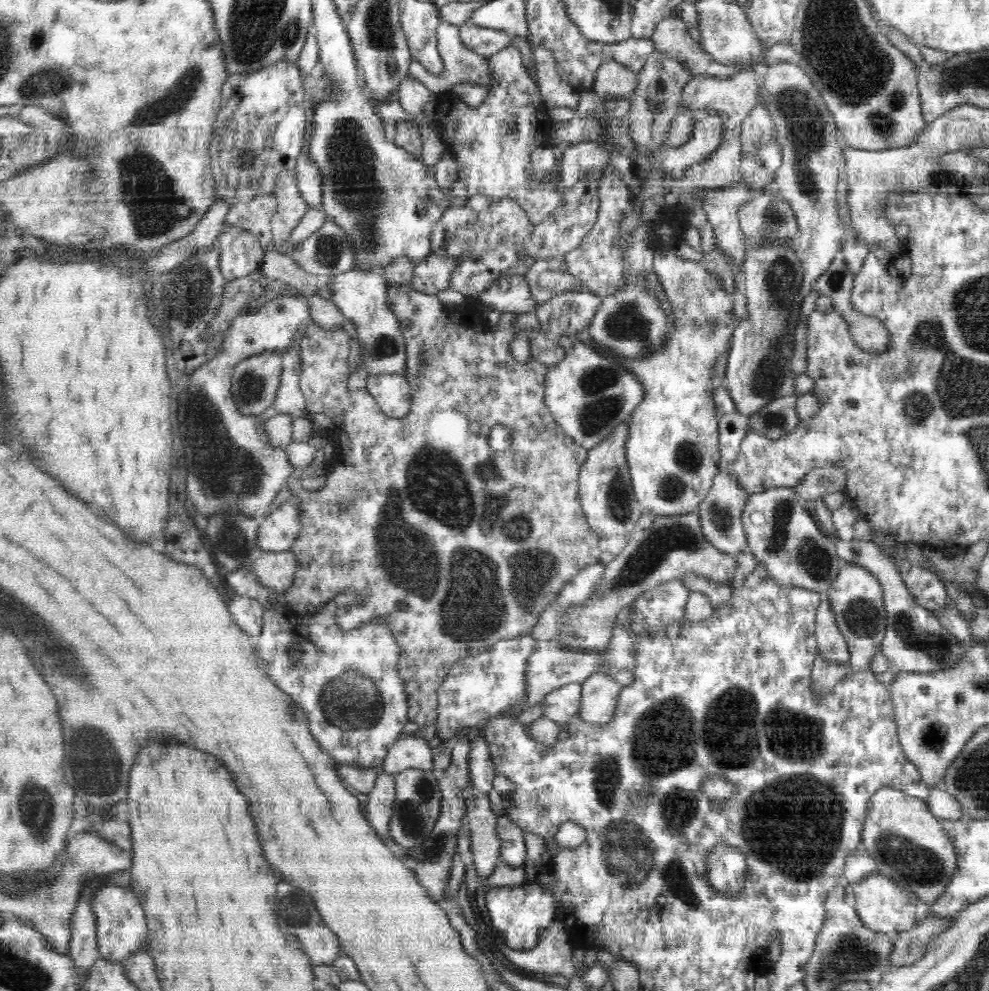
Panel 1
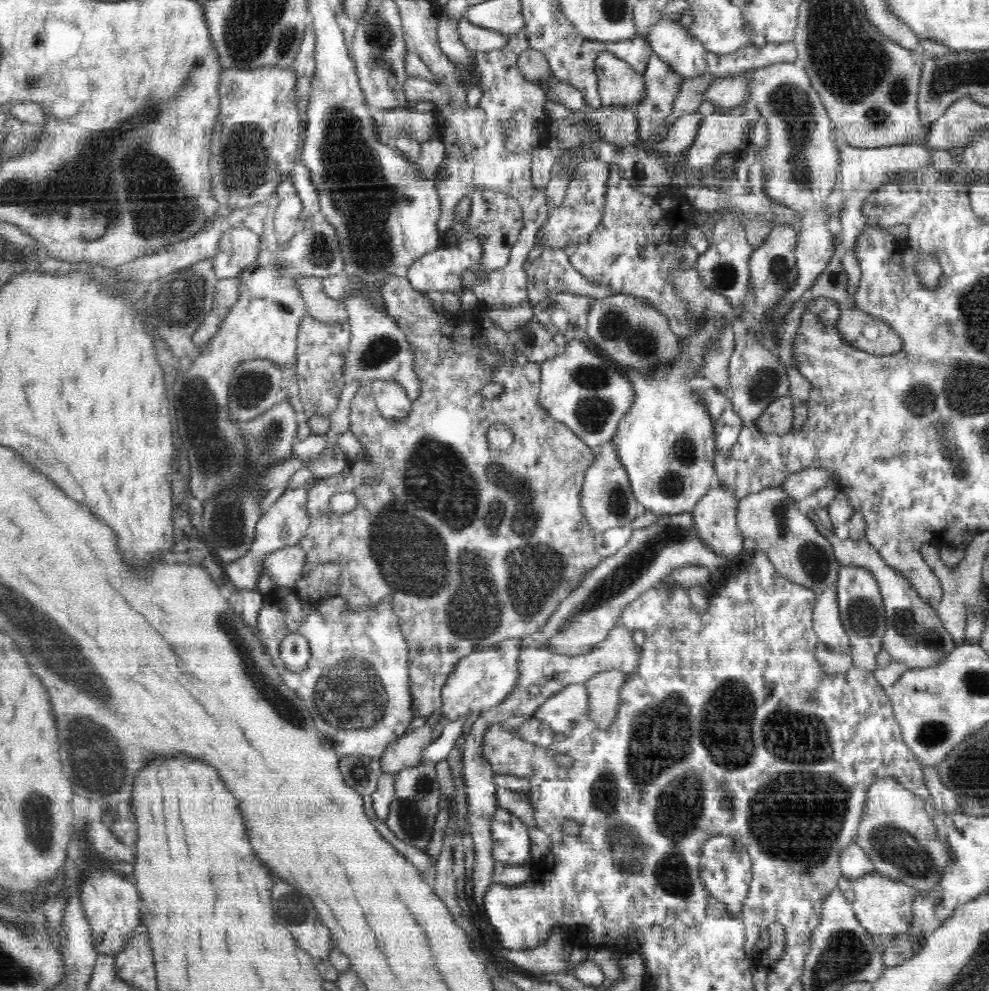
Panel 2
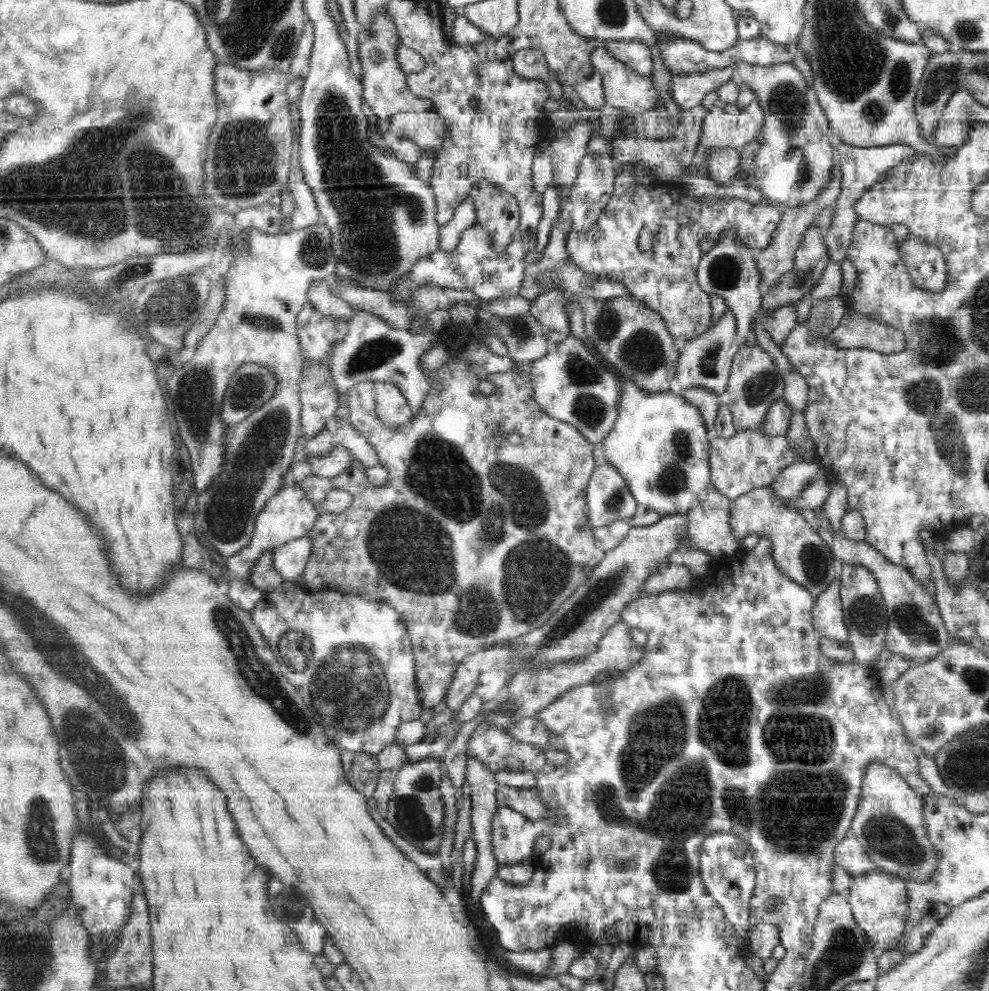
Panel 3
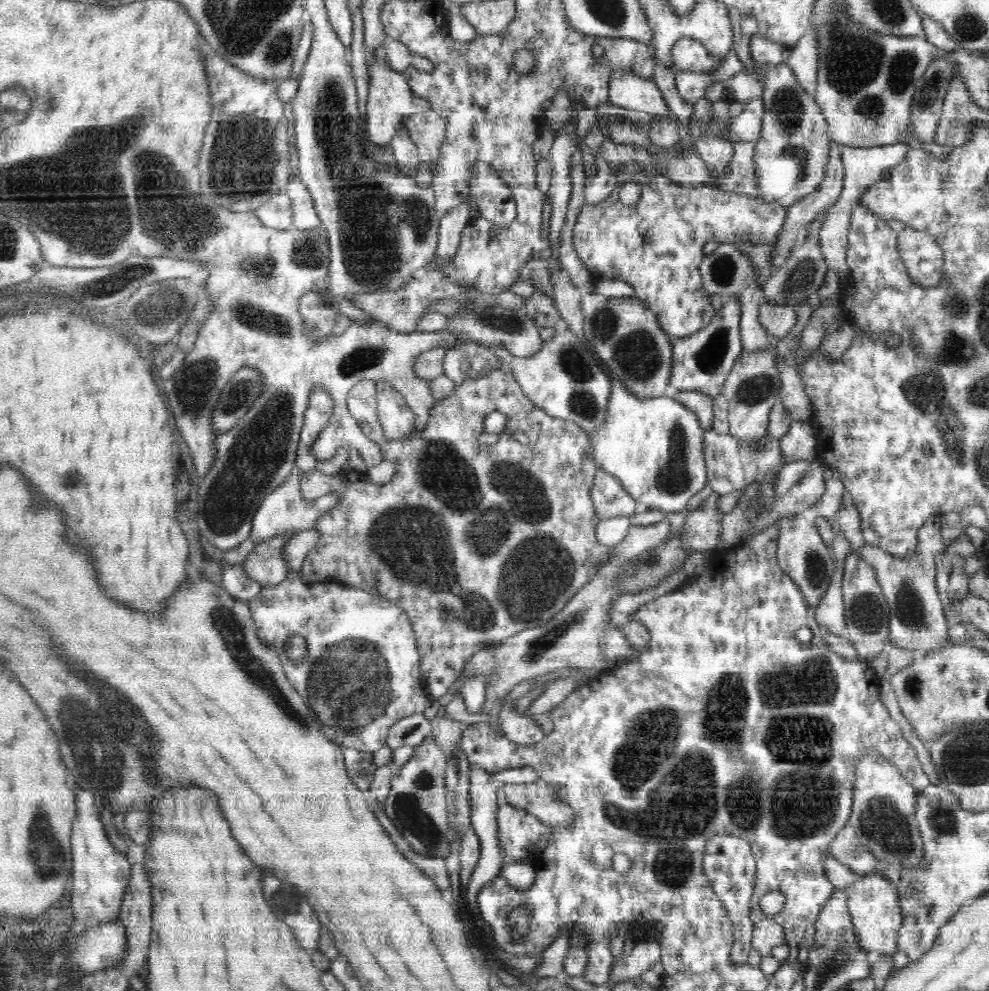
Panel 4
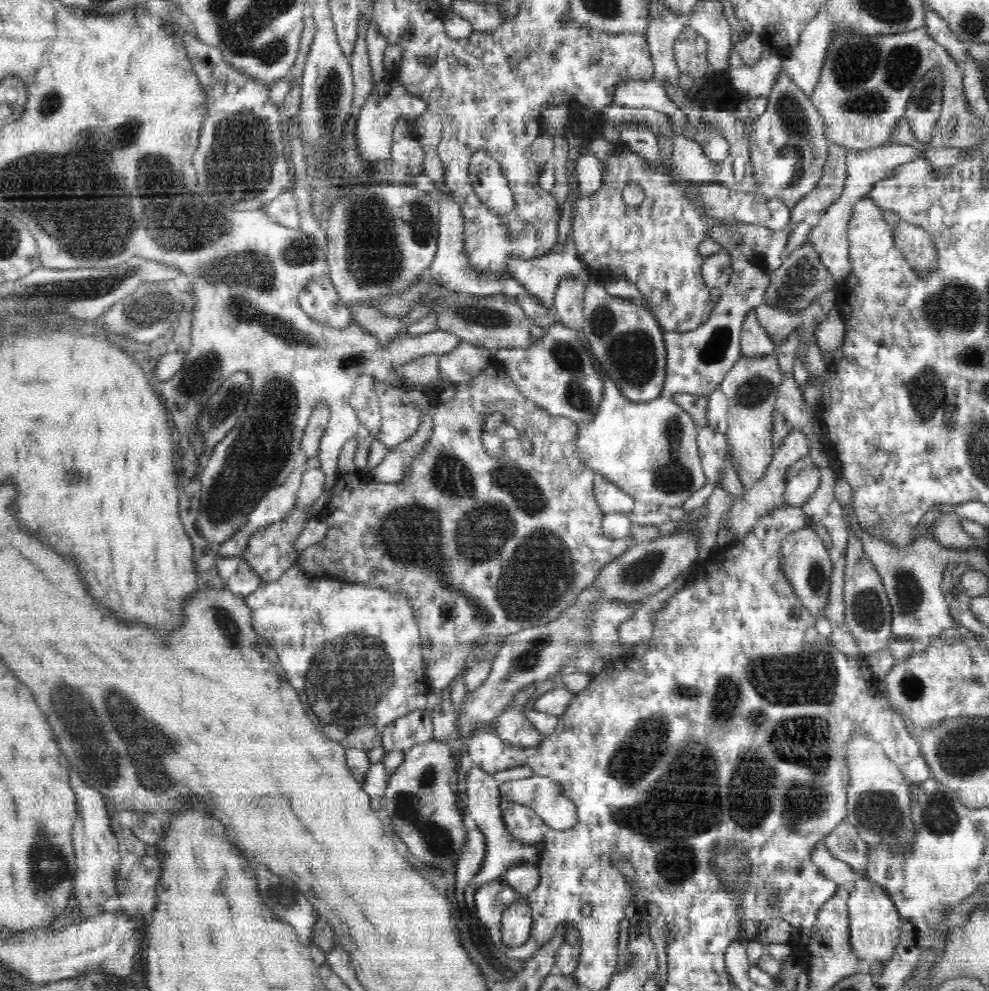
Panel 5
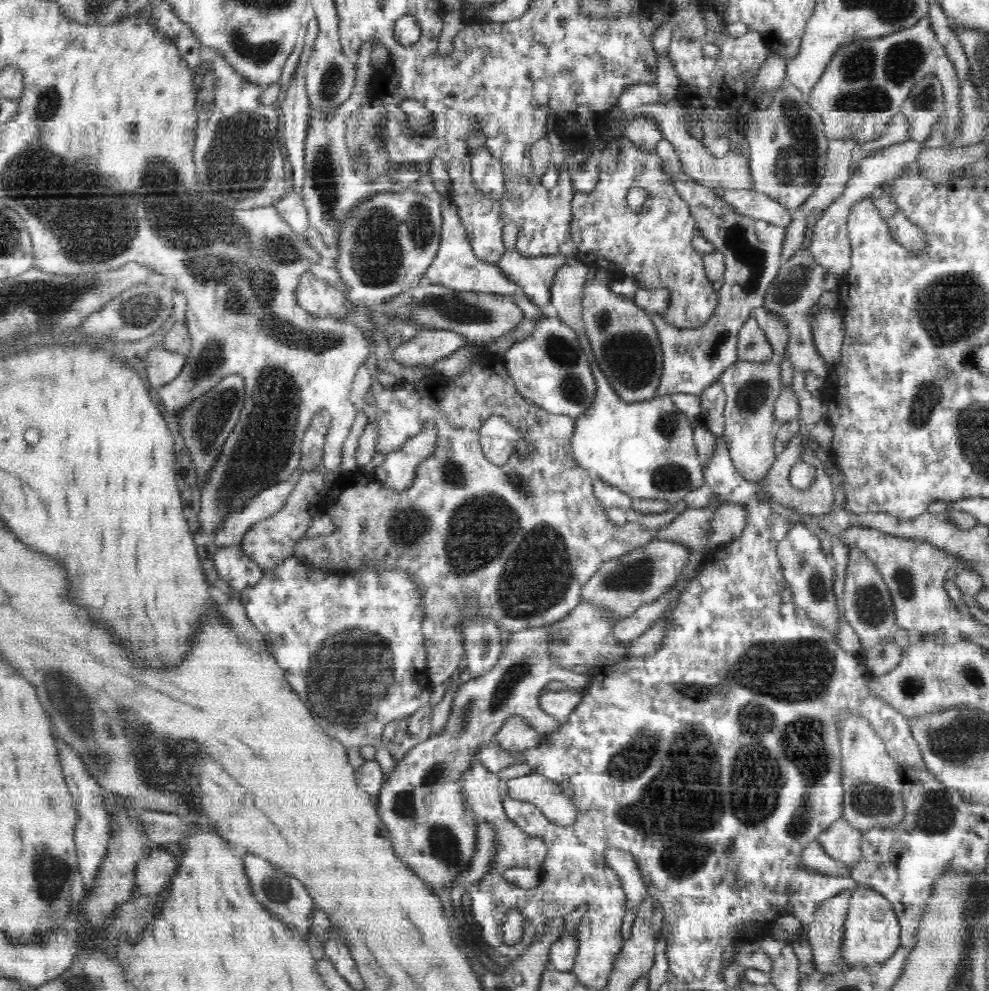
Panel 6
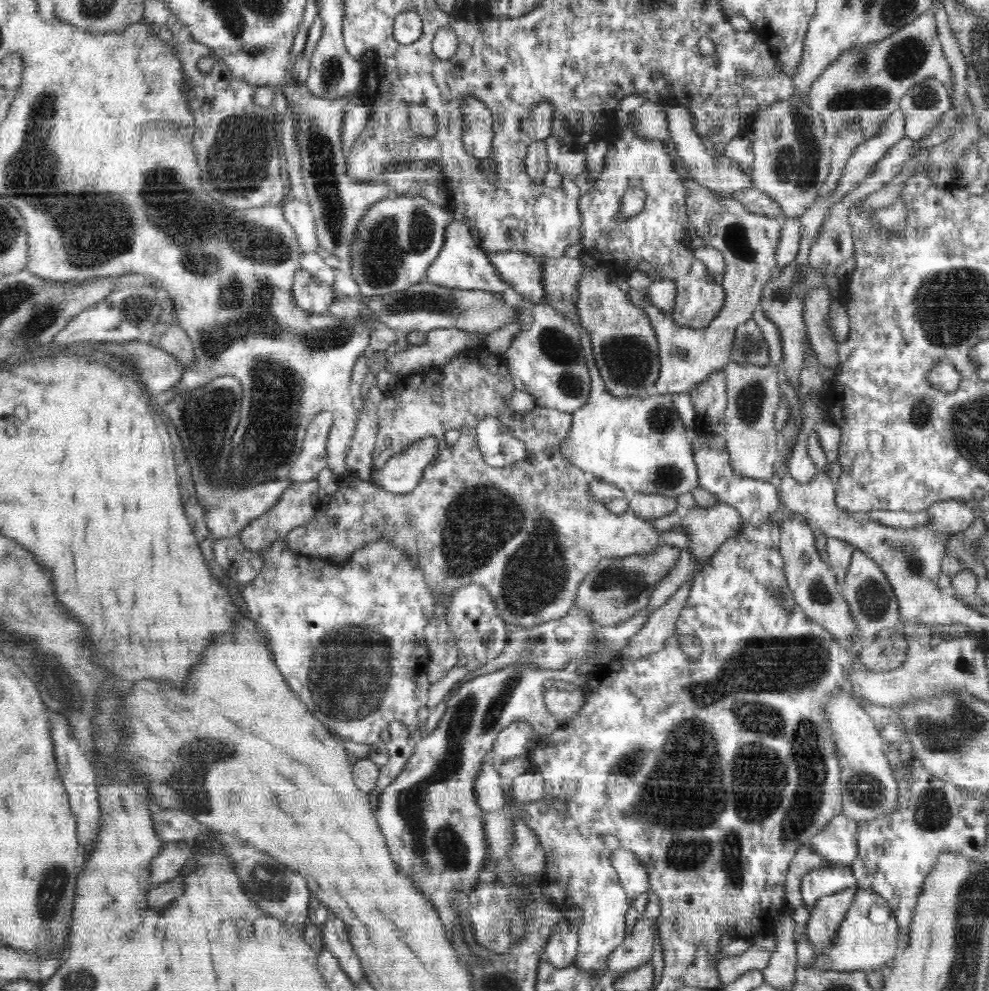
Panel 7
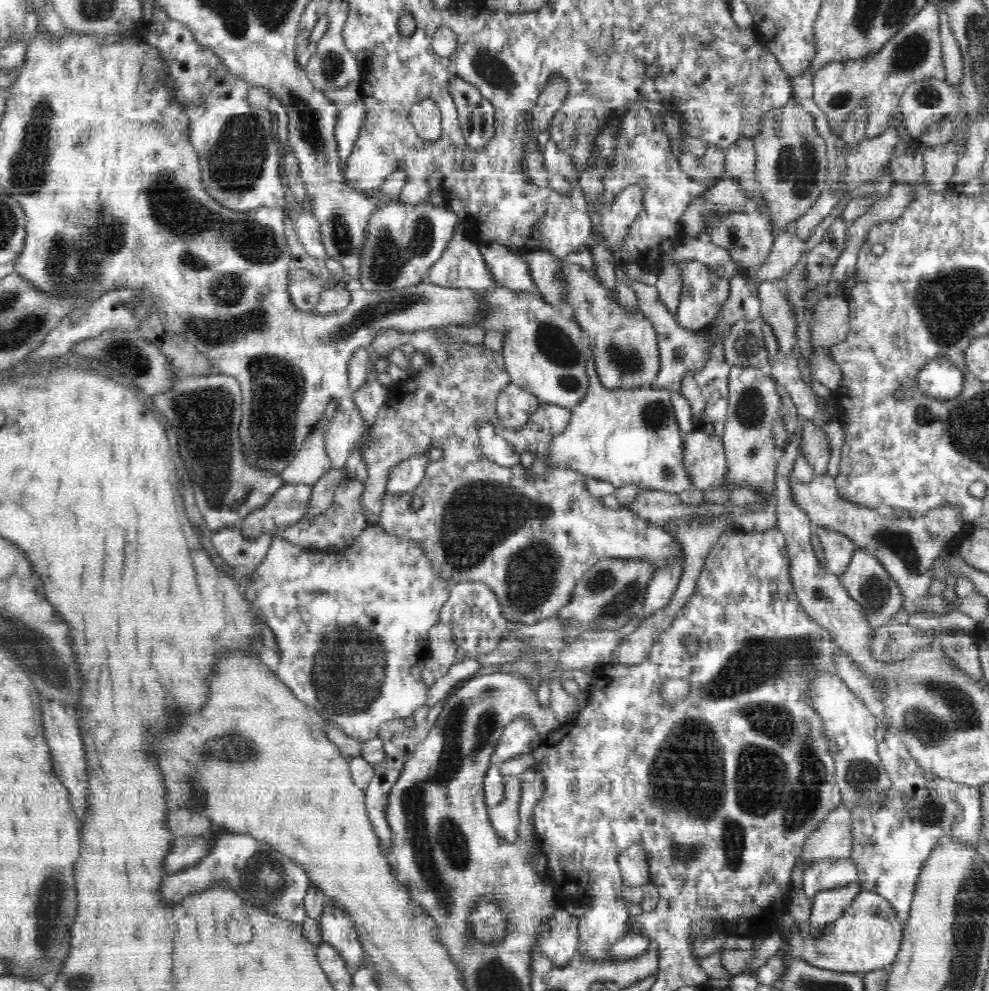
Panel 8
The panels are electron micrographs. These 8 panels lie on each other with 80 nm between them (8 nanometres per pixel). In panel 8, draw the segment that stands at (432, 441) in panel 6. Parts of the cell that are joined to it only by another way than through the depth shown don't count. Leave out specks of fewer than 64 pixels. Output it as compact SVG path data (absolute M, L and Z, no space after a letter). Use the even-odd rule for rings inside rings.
M422 453L396 464L386 479L387 492L402 494L413 491L424 480L426 467L433 457L432 453Z

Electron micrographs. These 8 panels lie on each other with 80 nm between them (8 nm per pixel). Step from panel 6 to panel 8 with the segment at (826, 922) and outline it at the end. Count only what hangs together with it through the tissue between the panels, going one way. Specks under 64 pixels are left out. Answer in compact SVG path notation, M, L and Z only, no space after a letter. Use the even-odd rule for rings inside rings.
M850 882L846 886L822 890L814 899L809 918L811 936L821 935L834 920L838 920L861 892L860 883Z

